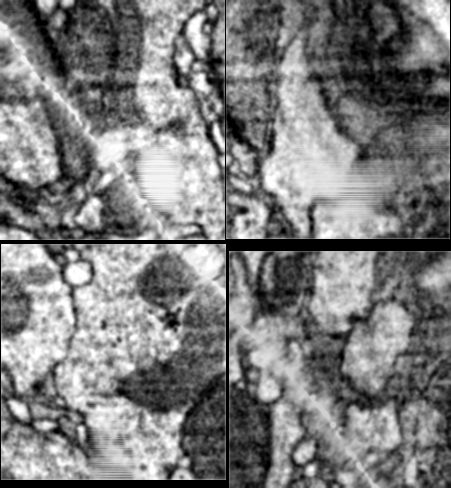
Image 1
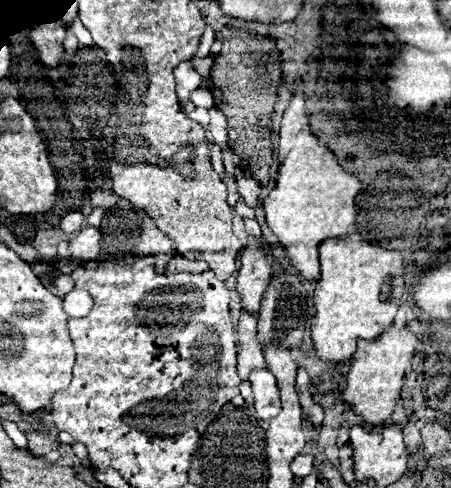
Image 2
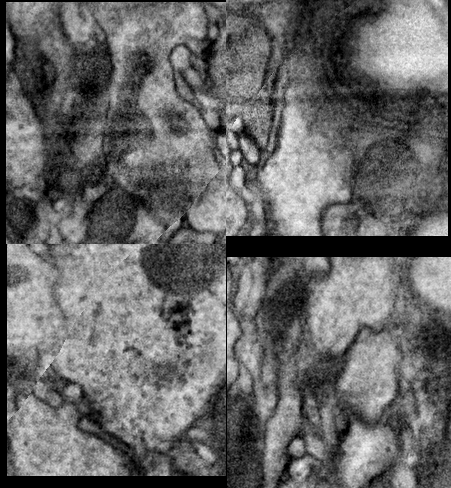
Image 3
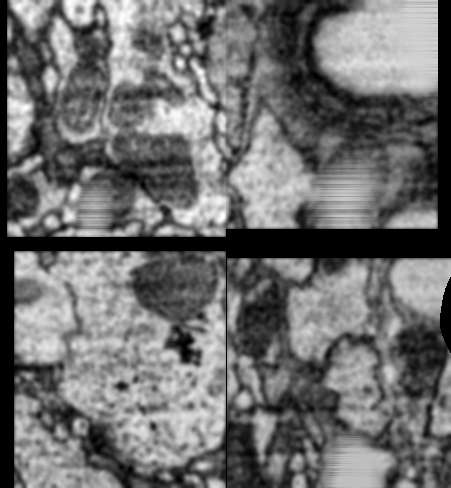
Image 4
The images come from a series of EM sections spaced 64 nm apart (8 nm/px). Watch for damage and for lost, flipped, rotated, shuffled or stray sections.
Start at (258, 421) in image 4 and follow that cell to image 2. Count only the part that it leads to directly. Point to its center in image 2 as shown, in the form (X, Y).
(266, 389)

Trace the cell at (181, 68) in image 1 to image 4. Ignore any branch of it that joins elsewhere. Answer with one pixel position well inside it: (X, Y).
(178, 31)

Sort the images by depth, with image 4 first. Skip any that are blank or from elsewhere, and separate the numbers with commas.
4, 3, 2, 1

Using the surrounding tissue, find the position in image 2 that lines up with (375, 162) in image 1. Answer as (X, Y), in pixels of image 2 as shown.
(382, 192)

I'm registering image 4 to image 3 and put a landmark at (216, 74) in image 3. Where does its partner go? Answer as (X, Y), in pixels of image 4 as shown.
(215, 51)

